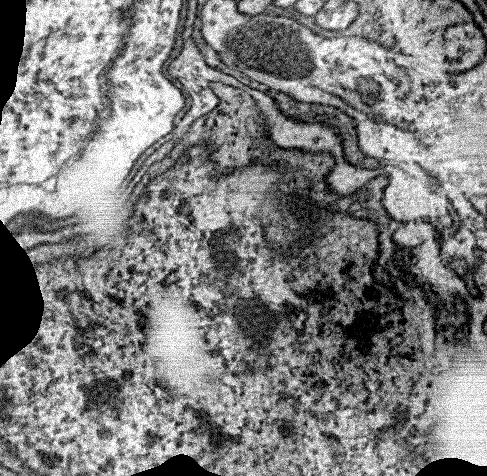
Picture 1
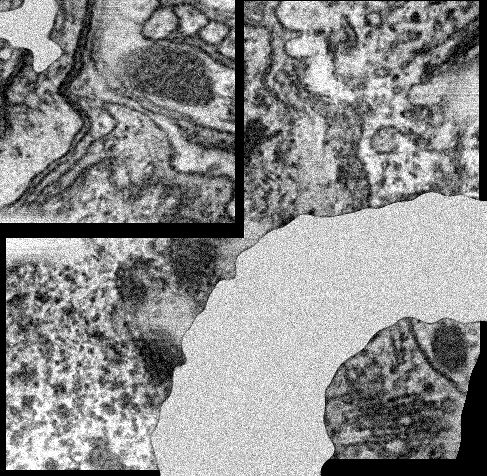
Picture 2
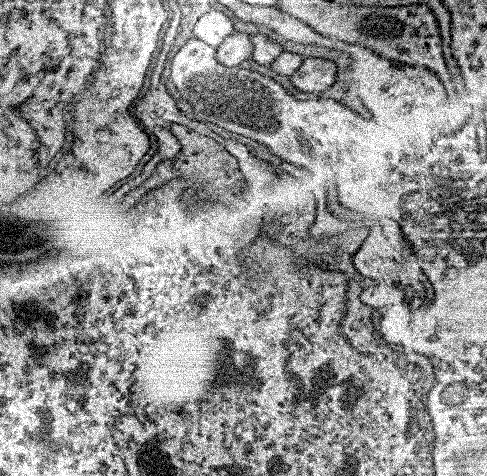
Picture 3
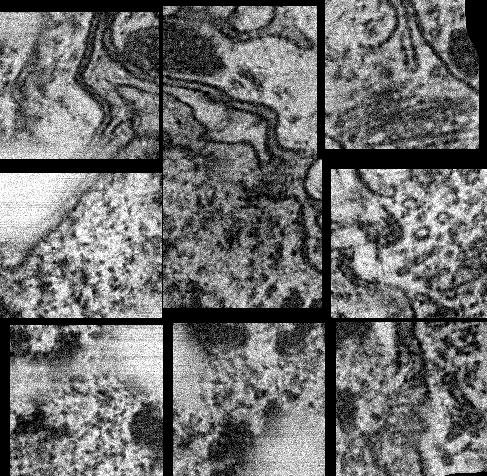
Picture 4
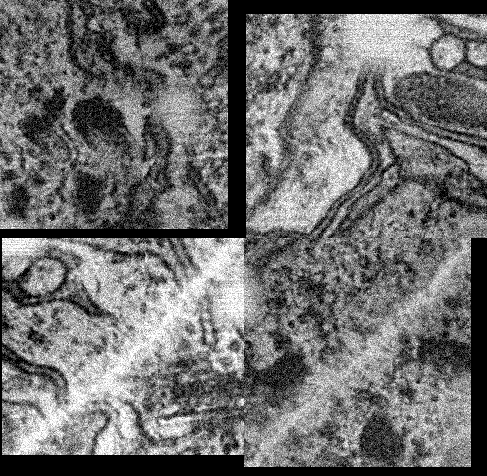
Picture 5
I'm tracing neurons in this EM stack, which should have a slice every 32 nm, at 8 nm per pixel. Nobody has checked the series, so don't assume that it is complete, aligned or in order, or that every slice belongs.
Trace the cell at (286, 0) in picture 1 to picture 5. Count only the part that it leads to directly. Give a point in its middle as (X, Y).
(479, 54)

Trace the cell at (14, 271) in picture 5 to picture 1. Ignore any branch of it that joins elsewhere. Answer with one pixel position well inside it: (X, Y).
(311, 5)

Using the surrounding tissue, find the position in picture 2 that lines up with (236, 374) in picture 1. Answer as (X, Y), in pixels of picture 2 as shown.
(137, 406)

